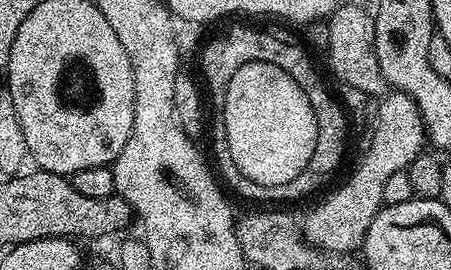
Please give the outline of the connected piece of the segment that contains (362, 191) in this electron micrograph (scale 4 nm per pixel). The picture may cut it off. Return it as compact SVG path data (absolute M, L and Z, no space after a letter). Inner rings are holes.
M388 91L379 98L376 118L372 121L372 138L364 158L356 165L356 170L329 195L320 201L308 214L302 217L302 232L305 241L327 253L355 254L366 239L366 231L384 205L382 190L390 175L407 170L417 155L425 152L424 120L410 95Z

